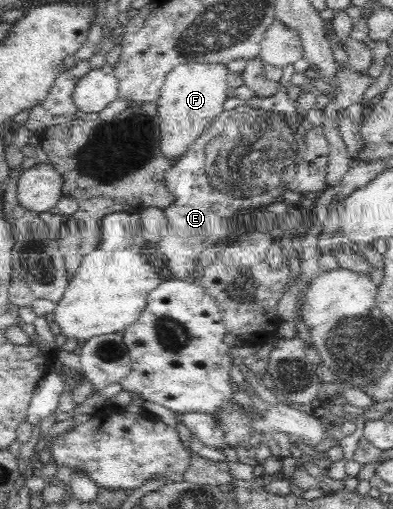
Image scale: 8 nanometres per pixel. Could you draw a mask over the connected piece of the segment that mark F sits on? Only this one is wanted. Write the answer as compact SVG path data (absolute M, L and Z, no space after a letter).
M198 61L174 66L166 75L156 103L161 121L161 152L169 161L176 162L206 130L206 126L210 126L212 120L224 111L222 104L227 99L228 74L227 63Z

